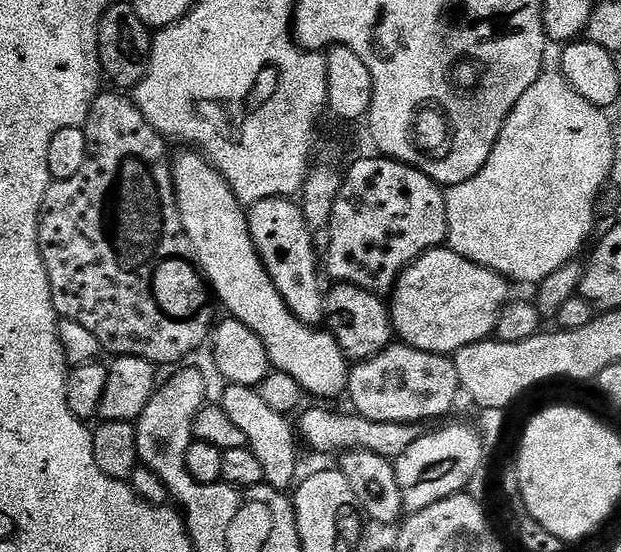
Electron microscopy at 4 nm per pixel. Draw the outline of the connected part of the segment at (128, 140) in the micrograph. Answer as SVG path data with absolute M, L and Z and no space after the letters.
M103 90L103 91L100 91L100 94L99 94L99 97L98 97L98 98L96 98L96 99L95 99L95 101L94 101L94 102L93 102L93 106L92 106L92 107L91 107L91 109L90 109L90 110L89 110L89 118L88 118L88 119L87 119L87 122L86 122L86 125L85 125L85 131L86 131L86 133L87 133L87 157L86 157L86 158L85 158L85 166L81 166L81 171L80 171L80 172L78 172L78 174L73 174L73 178L65 178L65 179L64 179L64 180L57 180L57 181L54 181L54 182L52 182L52 184L51 184L51 185L50 185L50 186L49 186L49 190L48 190L48 191L47 191L47 193L46 193L46 194L45 194L45 202L44 202L44 203L43 203L43 205L42 205L42 206L41 206L41 210L40 210L40 211L39 211L39 249L40 249L40 250L41 250L41 258L42 258L42 259L43 259L43 261L44 261L44 262L45 262L45 270L46 270L46 271L47 271L47 273L48 273L48 274L49 274L49 286L50 286L50 287L51 287L51 293L52 293L52 294L53 294L53 306L54 306L54 307L55 307L55 313L56 313L56 314L58 314L58 315L59 315L59 317L61 317L61 318L62 318L62 319L65 319L65 320L72 320L72 321L73 321L73 322L77 322L77 323L79 323L79 325L80 325L80 326L86 326L86 327L87 327L87 328L88 328L88 329L89 329L89 330L90 330L90 332L91 332L91 333L93 333L93 335L94 335L94 336L96 336L96 337L97 337L97 342L98 342L98 343L99 343L99 346L100 346L100 349L102 349L102 351L103 351L103 352L104 352L104 353L107 353L107 352L112 352L112 354L113 354L113 355L112 355L112 357L115 357L115 358L118 358L118 357L121 357L121 356L136 356L136 357L137 357L137 358L141 358L141 359L142 359L142 360L149 360L149 361L151 361L151 363L152 363L152 364L154 364L154 365L156 365L156 366L162 366L162 364L175 364L175 363L176 363L176 364L175 364L175 365L178 365L178 364L179 364L179 363L180 363L180 362L183 362L183 361L179 361L179 362L178 362L178 360L183 360L183 359L185 359L185 358L186 358L186 356L187 356L187 355L189 355L189 354L190 354L190 352L195 352L195 351L197 351L197 350L198 350L198 348L199 348L199 347L201 347L201 346L202 346L202 344L203 344L203 347L204 347L204 345L206 345L206 344L207 344L207 343L208 343L208 340L209 340L209 337L210 337L210 335L211 335L211 333L212 333L212 331L213 331L213 329L214 329L214 327L215 327L215 325L216 325L216 323L217 323L217 315L216 315L216 316L215 316L215 308L216 308L216 305L215 305L215 304L214 304L214 303L212 303L212 300L213 300L213 293L212 293L212 291L211 291L211 289L210 289L210 287L209 287L209 285L208 285L208 283L207 283L207 278L206 278L206 276L204 276L204 275L203 275L203 273L202 273L202 272L200 272L200 271L199 271L199 266L198 266L198 263L197 263L197 261L196 261L196 258L195 258L195 251L194 251L194 250L193 250L193 246L192 246L192 245L191 245L191 243L190 243L190 242L189 242L189 238L188 238L188 237L187 237L187 235L186 235L186 234L185 234L185 230L184 230L184 229L183 229L183 223L182 223L182 222L181 222L181 214L180 214L180 213L179 213L179 207L178 207L178 206L177 206L177 198L176 198L176 197L175 197L175 173L174 173L174 171L173 171L173 156L172 156L172 153L170 153L170 154L169 154L169 153L167 153L167 147L169 147L169 144L168 144L168 141L167 141L167 140L166 140L166 139L165 139L165 138L164 138L164 136L162 136L162 135L161 135L161 134L160 134L160 132L158 132L158 131L157 131L157 130L153 130L153 126L149 126L149 122L148 122L148 121L147 121L147 119L146 119L146 118L145 118L145 114L141 114L141 110L140 110L140 109L139 109L139 107L137 107L137 106L136 106L136 105L135 105L135 101L134 101L134 99L132 99L132 97L131 97L131 96L130 96L130 95L127 95L127 94L120 94L120 93L119 93L119 92L118 92L118 91L115 91L115 90L110 90L110 91L111 91L111 92L107 92L107 90Z

